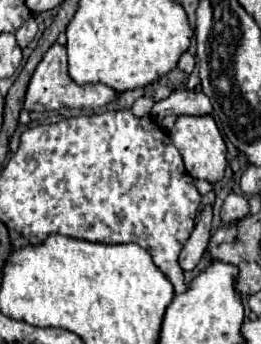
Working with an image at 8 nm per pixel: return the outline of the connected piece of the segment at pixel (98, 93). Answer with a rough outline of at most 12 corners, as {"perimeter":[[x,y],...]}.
{"perimeter":[[53,43],[29,81],[27,111],[85,109],[121,93],[77,85],[67,73],[67,49]]}

